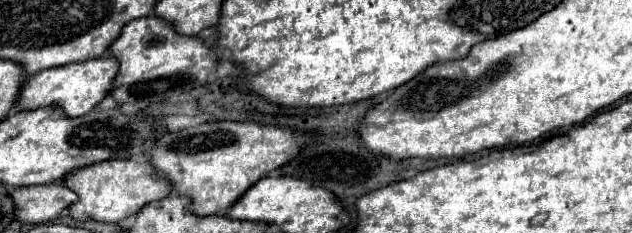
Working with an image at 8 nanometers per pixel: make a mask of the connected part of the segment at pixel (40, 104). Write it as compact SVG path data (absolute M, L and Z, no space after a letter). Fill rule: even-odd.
M100 56L92 58L86 62L74 62L74 64L64 64L58 68L48 68L42 70L40 74L32 76L22 92L18 106L20 108L44 108L44 106L62 106L68 116L84 116L92 108L100 104L100 100L110 92L112 82L118 74L118 60L112 56Z

